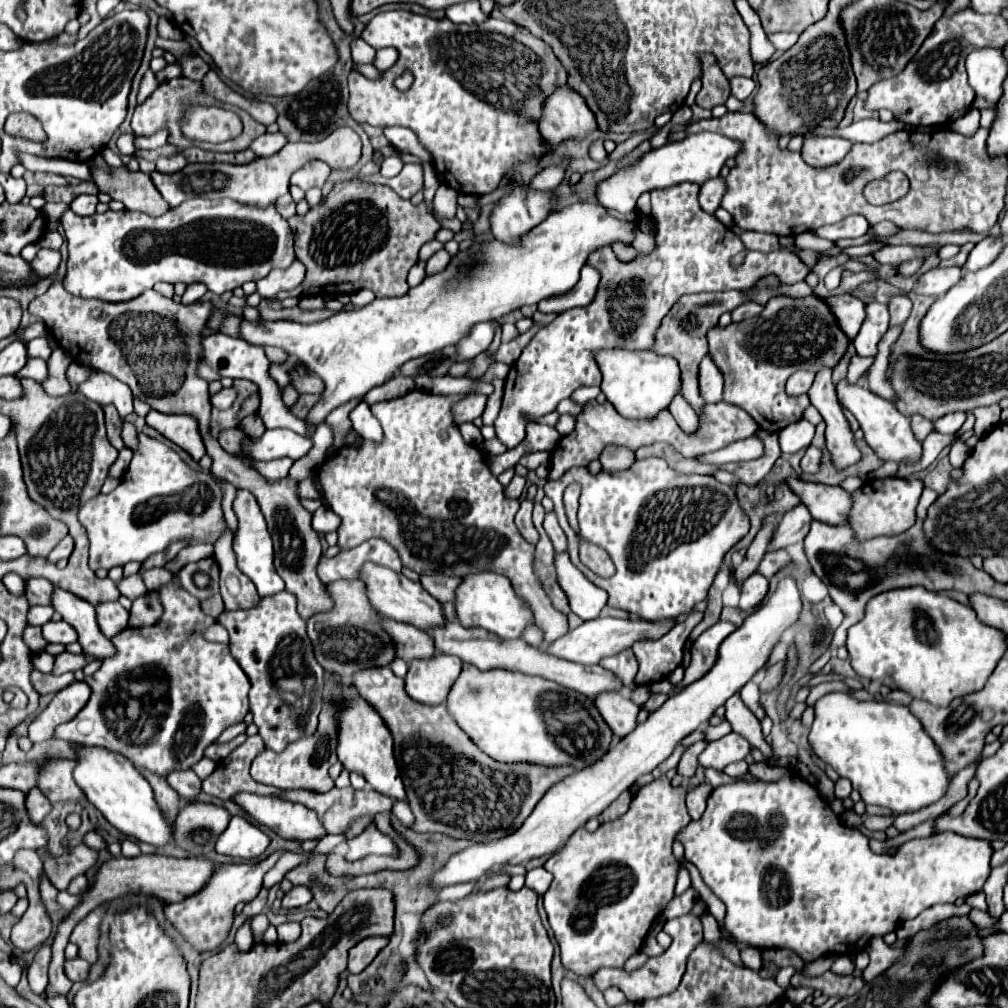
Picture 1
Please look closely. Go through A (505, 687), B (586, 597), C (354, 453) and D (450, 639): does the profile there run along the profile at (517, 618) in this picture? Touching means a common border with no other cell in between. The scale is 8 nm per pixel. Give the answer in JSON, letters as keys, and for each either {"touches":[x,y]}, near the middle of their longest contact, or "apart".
{"A":"apart","B":"apart","C":{"touches":[512,587]},"D":{"touches":[487,631]}}

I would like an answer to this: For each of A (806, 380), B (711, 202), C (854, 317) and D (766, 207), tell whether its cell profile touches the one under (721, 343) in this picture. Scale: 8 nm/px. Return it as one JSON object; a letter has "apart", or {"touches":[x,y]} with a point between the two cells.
{"A":{"touches":[790,376]},"B":"apart","C":{"touches":[837,320]},"D":"apart"}

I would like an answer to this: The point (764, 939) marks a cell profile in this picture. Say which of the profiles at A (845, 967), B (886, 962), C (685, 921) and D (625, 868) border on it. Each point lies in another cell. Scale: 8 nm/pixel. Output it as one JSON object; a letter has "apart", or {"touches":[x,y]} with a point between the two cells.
{"A":{"touches":[844,954]},"B":{"touches":[871,939]},"C":"apart","D":{"touches":[682,829]}}

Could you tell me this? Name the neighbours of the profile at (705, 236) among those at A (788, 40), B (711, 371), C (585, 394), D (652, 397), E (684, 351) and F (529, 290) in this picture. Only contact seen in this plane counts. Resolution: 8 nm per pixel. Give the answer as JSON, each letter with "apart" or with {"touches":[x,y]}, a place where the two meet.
{"A":"apart","B":"apart","C":{"touches":[584,386]},"D":{"touches":[615,348]},"E":{"touches":[712,292]},"F":{"touches":[594,250]}}

